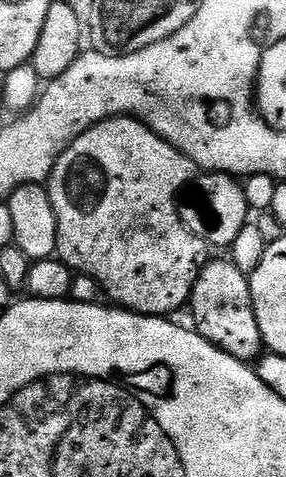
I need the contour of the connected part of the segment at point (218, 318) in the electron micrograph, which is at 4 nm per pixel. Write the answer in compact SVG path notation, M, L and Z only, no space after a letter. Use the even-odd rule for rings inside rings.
M210 258L202 265L190 295L188 312L194 315L194 331L224 350L224 354L232 354L232 358L247 362L257 361L263 355L264 345L256 322L256 310L252 306L249 275L240 271L229 258Z

